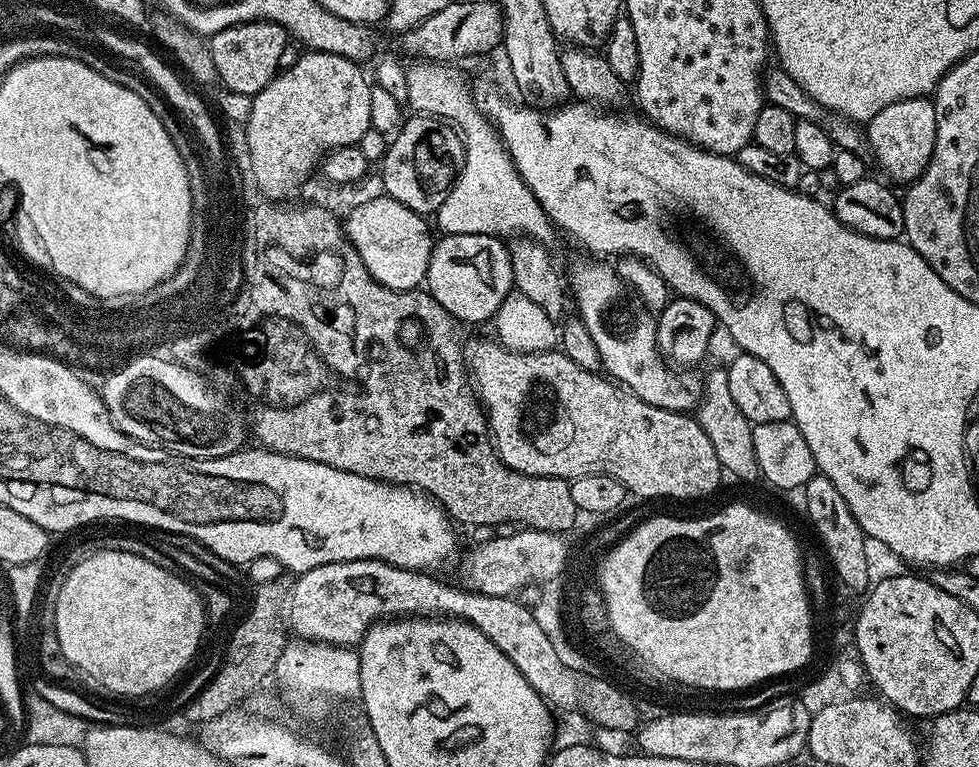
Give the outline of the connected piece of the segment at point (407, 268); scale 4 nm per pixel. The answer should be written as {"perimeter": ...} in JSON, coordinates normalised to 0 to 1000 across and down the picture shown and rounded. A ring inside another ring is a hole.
{"perimeter":[[[387,253],[377,261],[362,270],[354,287],[351,287],[352,306],[360,314],[366,331],[371,338],[371,344],[385,368],[396,377],[404,377],[408,381],[424,379],[430,374],[436,364],[439,331],[443,308],[434,289],[436,287],[430,278],[419,274],[404,259],[400,259],[394,253]]]}

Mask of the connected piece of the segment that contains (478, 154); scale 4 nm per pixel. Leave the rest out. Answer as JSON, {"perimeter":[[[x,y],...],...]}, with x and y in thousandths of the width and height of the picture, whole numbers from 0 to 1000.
{"perimeter":[[[425,81],[415,93],[415,136],[420,145],[443,151],[464,163],[474,184],[474,211],[463,245],[458,249],[443,287],[453,306],[496,305],[512,310],[540,308],[557,321],[564,319],[569,301],[553,265],[529,227],[515,184],[484,128],[479,107],[464,83]]]}

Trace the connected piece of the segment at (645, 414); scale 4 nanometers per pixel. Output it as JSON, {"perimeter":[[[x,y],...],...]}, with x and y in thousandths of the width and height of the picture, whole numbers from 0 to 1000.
{"perimeter":[[[503,443],[488,445],[482,460],[477,460],[476,475],[494,541],[498,544],[503,580],[518,610],[539,621],[569,621],[581,628],[599,618],[619,618],[631,623],[647,648],[687,647],[691,652],[711,652],[725,645],[734,634],[737,611],[733,592],[729,592],[729,580],[721,571],[714,546],[664,529],[624,494],[594,481],[572,456],[523,459]]]}

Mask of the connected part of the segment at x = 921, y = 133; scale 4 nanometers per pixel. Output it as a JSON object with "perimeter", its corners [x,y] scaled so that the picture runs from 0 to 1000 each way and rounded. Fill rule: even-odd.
{"perimeter":[[[946,125],[913,133],[913,138],[905,138],[905,143],[897,143],[897,149],[893,149],[893,154],[886,158],[885,171],[890,202],[892,205],[895,202],[900,222],[908,229],[906,233],[916,235],[920,243],[926,243],[944,226],[954,201],[955,134]]]}

